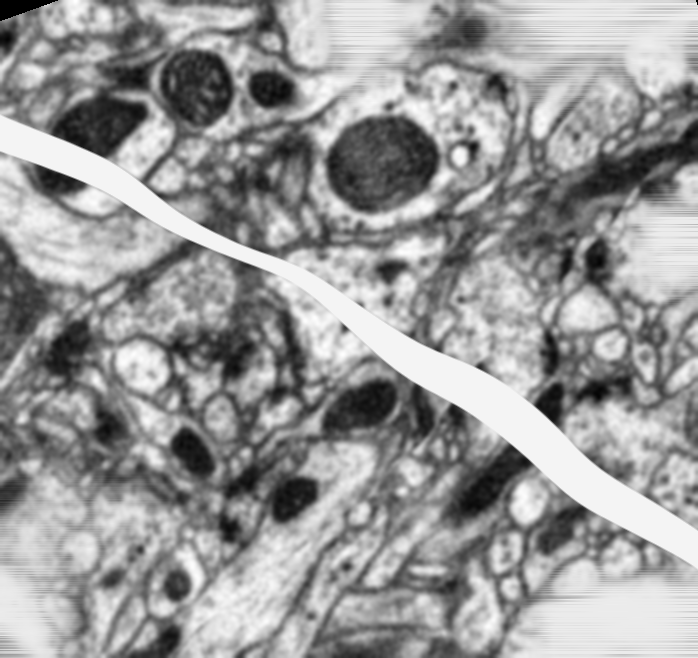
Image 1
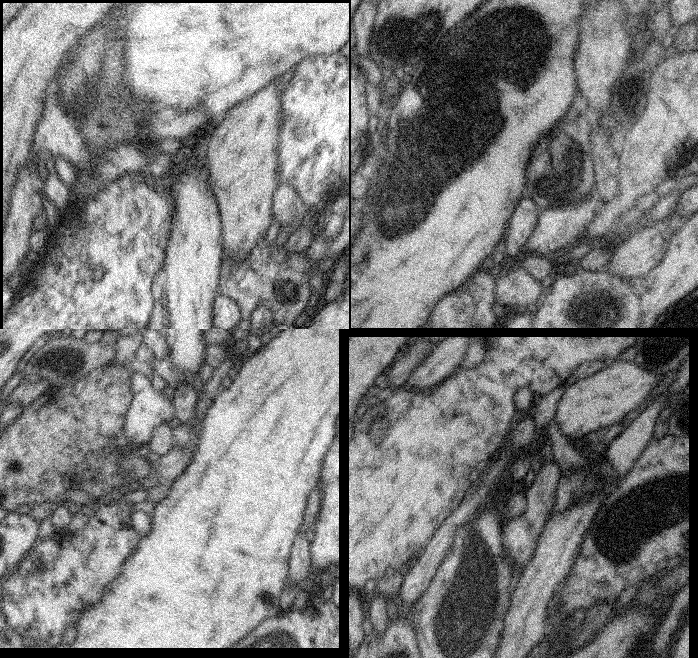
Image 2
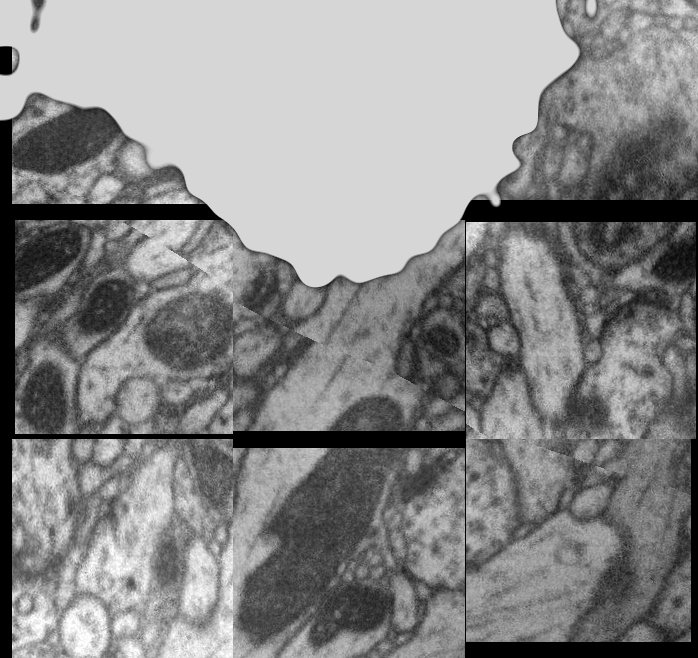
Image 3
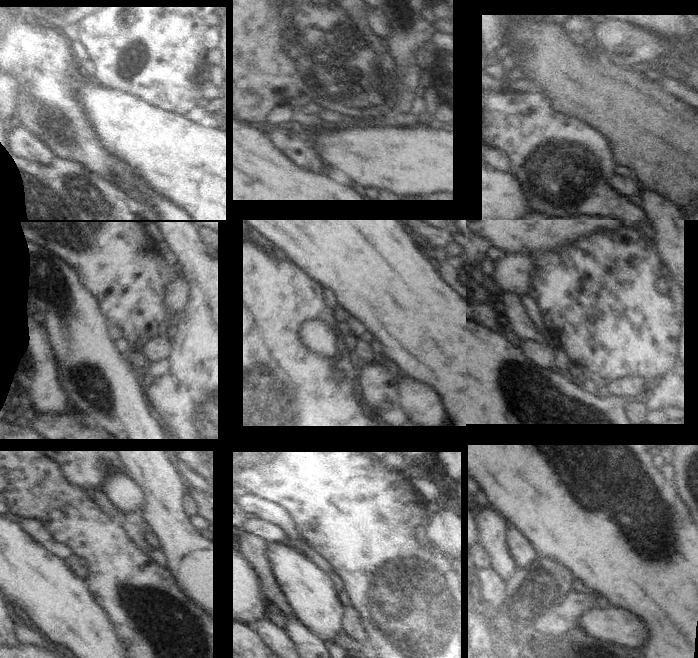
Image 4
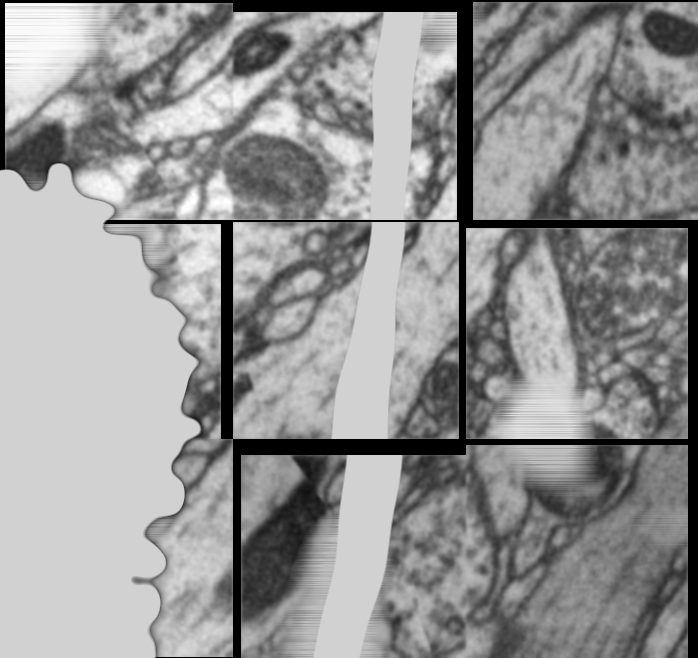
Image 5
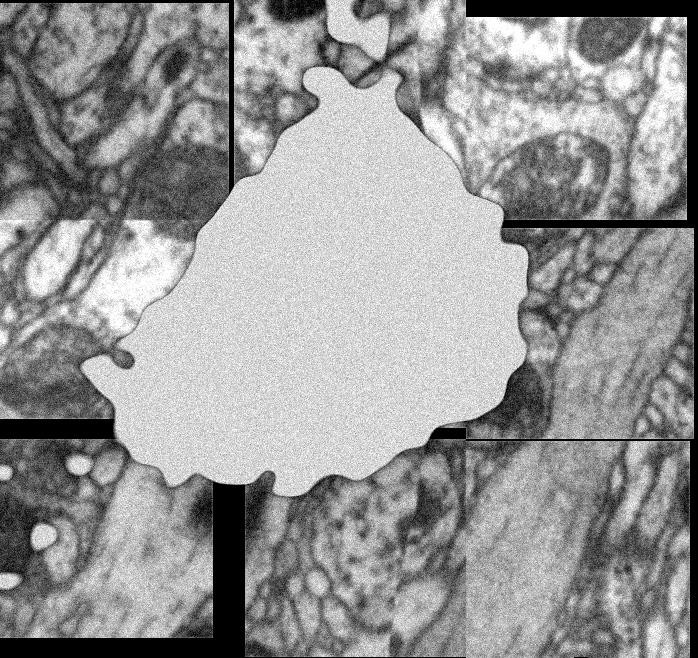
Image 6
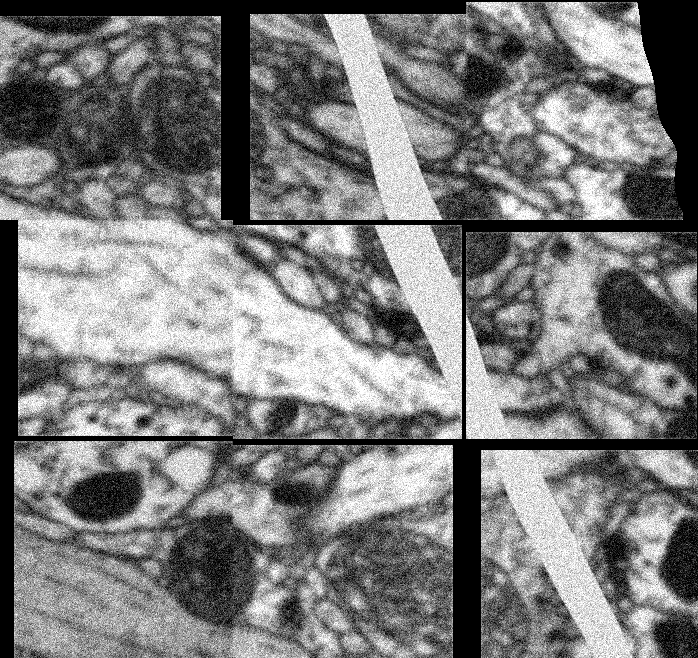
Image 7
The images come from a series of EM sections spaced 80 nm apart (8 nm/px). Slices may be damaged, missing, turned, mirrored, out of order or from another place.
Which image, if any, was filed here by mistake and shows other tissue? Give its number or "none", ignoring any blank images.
1

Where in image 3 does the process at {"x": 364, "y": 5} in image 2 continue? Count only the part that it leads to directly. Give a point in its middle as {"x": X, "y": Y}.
{"x": 405, "y": 604}

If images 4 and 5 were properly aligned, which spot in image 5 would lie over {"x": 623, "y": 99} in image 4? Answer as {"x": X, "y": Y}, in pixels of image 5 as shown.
{"x": 655, "y": 519}

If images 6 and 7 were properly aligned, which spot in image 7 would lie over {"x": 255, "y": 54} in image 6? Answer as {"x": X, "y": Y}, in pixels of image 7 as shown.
{"x": 576, "y": 270}

